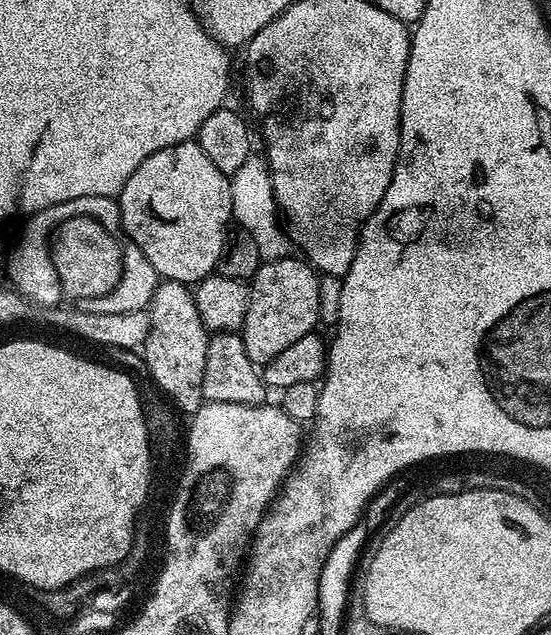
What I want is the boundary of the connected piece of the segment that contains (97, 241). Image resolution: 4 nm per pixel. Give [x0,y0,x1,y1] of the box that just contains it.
[51,218,122,301]

